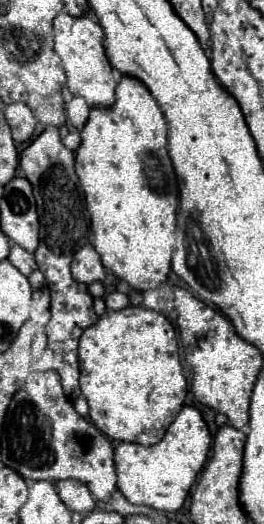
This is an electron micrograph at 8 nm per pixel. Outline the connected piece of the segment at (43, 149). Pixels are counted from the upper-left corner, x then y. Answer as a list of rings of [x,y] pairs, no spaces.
[[[45,129],[39,137],[35,137],[31,141],[31,145],[21,153],[19,165],[25,173],[25,177],[31,181],[33,185],[33,195],[37,201],[37,213],[39,213],[39,221],[41,221],[41,241],[39,241],[39,249],[35,251],[35,259],[37,259],[37,267],[43,271],[45,279],[47,279],[47,287],[51,289],[51,301],[49,306],[50,319],[47,324],[37,324],[35,318],[31,315],[27,321],[35,323],[35,337],[31,343],[31,363],[29,363],[29,377],[27,381],[35,375],[35,372],[45,373],[45,371],[57,371],[61,375],[61,383],[63,389],[69,397],[75,397],[75,389],[79,389],[79,359],[77,359],[77,343],[79,337],[83,333],[85,327],[93,325],[97,321],[97,315],[93,311],[93,297],[87,293],[87,287],[83,283],[77,283],[71,277],[71,261],[73,261],[73,253],[85,245],[91,243],[91,221],[89,221],[89,211],[85,209],[85,195],[81,193],[81,183],[77,181],[77,173],[73,169],[73,151],[67,149],[61,143],[59,131],[57,129]]]

